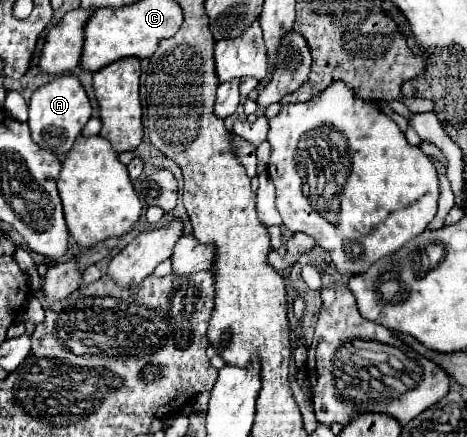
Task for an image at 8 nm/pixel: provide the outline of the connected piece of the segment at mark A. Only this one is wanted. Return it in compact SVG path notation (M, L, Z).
M75 75L55 77L53 81L41 85L31 101L29 101L29 129L31 139L41 145L41 149L55 153L57 157L63 157L73 147L75 139L81 135L81 129L91 117L91 103L85 95L83 85Z

